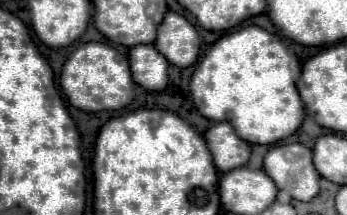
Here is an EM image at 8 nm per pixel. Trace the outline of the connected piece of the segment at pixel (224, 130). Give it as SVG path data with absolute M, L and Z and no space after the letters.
M229 122L213 124L205 132L205 140L207 140L207 146L213 154L213 162L219 172L227 172L227 170L245 166L251 156L251 146L235 134Z

